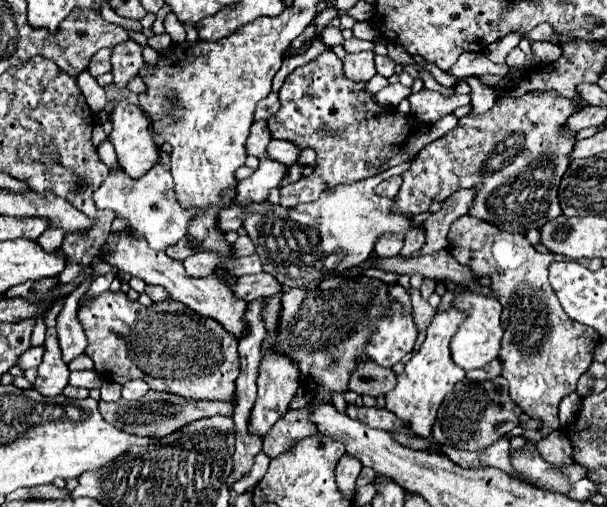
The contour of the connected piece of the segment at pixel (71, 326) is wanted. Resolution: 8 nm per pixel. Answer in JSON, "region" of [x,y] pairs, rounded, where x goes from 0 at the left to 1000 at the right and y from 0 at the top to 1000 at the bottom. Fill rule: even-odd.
{"region":[[[150,544],[140,560],[133,560],[133,568],[120,572],[107,588],[107,600],[94,623],[94,671],[97,671],[107,714],[117,714],[130,698],[137,698],[143,686],[143,667],[137,655],[137,643],[127,631],[127,607],[130,607],[130,588],[143,576],[150,552],[157,552],[157,544]]]}

